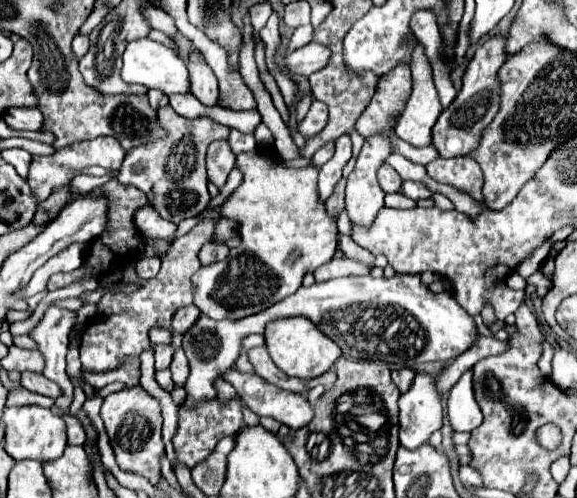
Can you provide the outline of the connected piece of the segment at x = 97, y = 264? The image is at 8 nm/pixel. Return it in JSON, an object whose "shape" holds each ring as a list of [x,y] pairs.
{"shape":[[[110,179],[106,185],[98,187],[96,191],[92,191],[96,195],[102,195],[106,201],[108,201],[108,221],[106,221],[106,229],[102,235],[98,235],[92,243],[90,243],[90,249],[82,261],[82,267],[72,271],[72,273],[56,273],[52,275],[51,290],[62,289],[66,285],[72,285],[74,281],[78,279],[84,279],[84,277],[104,277],[112,271],[118,271],[118,269],[124,269],[128,265],[132,265],[138,255],[140,255],[140,243],[142,243],[142,235],[134,223],[134,217],[136,217],[136,211],[150,205],[148,203],[148,197],[136,189],[136,187],[126,187],[126,185],[120,185],[116,179]]]}

